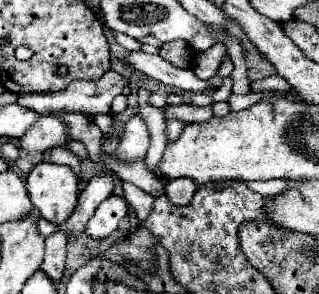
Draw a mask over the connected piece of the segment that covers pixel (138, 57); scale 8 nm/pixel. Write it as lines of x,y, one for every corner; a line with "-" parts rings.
128,51
126,53
126,63
136,69
142,71
144,75
162,81
166,85
172,85
176,89
184,89
184,91
204,91
208,89
206,81
200,81
192,69
184,71
178,69
174,65
170,65
168,61
164,61
160,55
152,55
146,51

